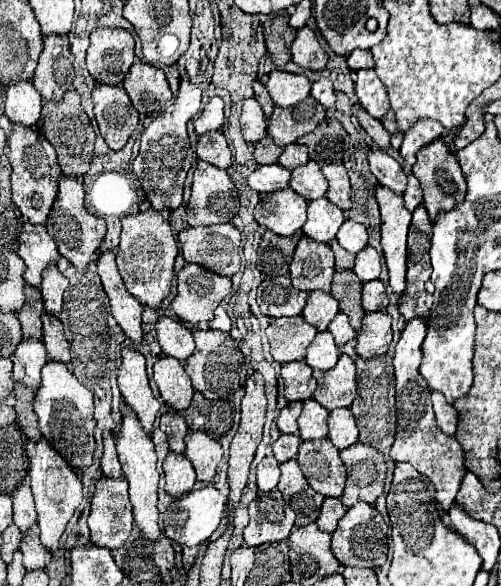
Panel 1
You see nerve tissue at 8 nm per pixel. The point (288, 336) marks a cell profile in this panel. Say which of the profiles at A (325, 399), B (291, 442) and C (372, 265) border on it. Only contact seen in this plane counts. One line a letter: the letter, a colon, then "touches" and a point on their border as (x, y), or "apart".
A: apart
B: apart
C: apart

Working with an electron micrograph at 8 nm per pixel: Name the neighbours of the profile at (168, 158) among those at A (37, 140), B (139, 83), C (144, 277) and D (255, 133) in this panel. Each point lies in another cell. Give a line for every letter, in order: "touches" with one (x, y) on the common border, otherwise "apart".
A: apart
B: touches (164, 110)
C: touches (156, 210)
D: apart

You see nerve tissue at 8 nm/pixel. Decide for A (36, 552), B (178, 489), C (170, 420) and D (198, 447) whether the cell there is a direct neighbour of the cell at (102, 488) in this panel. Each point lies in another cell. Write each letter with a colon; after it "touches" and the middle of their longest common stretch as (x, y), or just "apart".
A: apart
B: apart
C: apart
D: apart

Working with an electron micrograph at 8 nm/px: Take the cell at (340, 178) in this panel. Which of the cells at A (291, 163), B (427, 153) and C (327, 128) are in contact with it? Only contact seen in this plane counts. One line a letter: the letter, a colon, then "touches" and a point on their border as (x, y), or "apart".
A: apart
B: apart
C: touches (332, 162)

